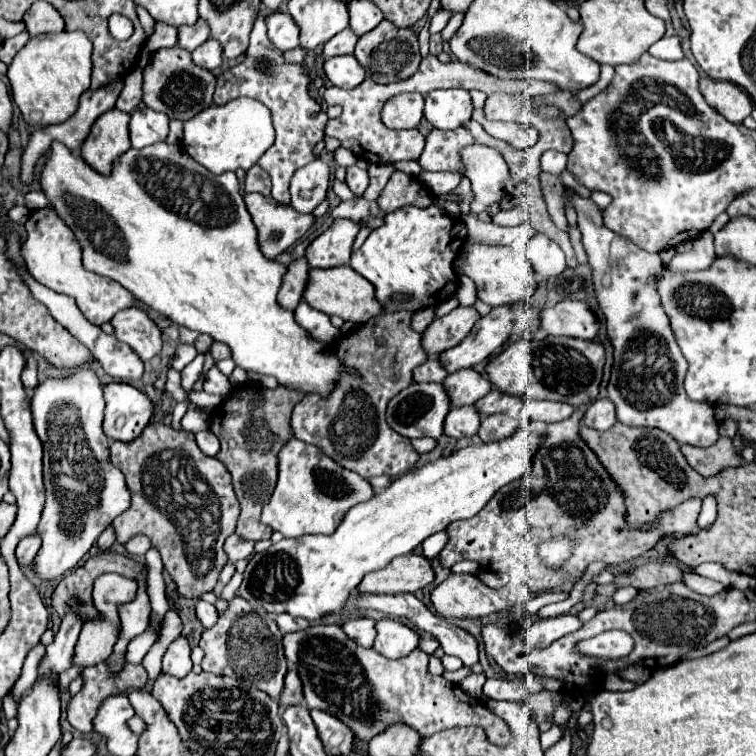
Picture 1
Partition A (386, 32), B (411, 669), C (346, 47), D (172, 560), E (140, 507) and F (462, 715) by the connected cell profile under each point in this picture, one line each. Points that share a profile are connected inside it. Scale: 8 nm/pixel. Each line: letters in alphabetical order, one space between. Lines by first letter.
A
B F
C
D E

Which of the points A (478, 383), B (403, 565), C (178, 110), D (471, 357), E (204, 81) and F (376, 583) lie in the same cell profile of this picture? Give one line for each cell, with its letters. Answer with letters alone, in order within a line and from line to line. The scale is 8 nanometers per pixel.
A
B F
C E
D

